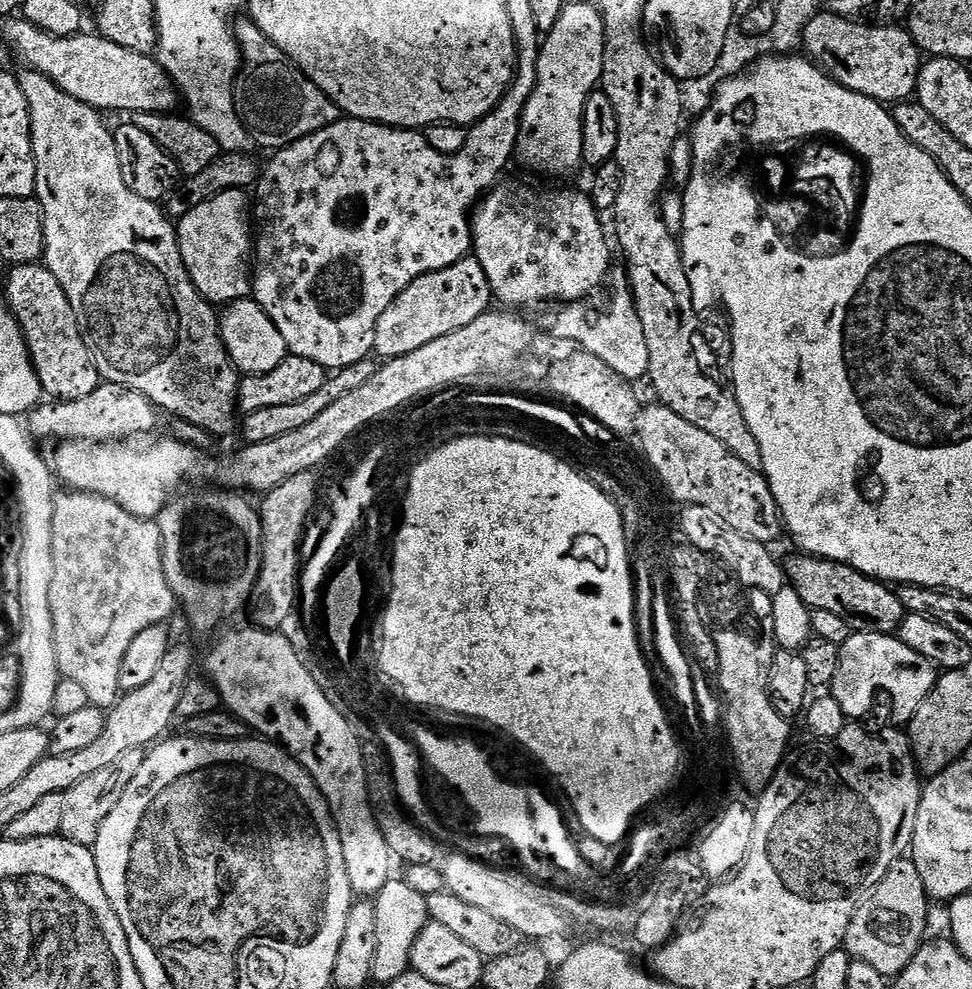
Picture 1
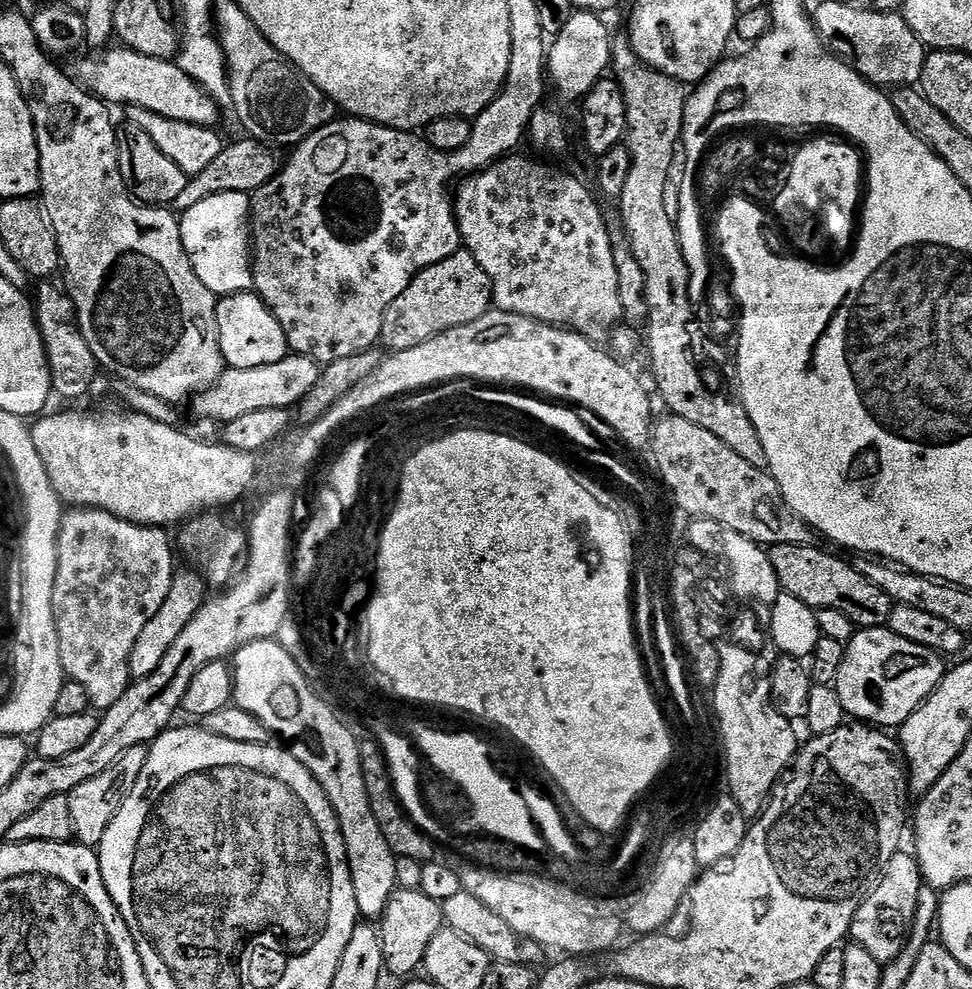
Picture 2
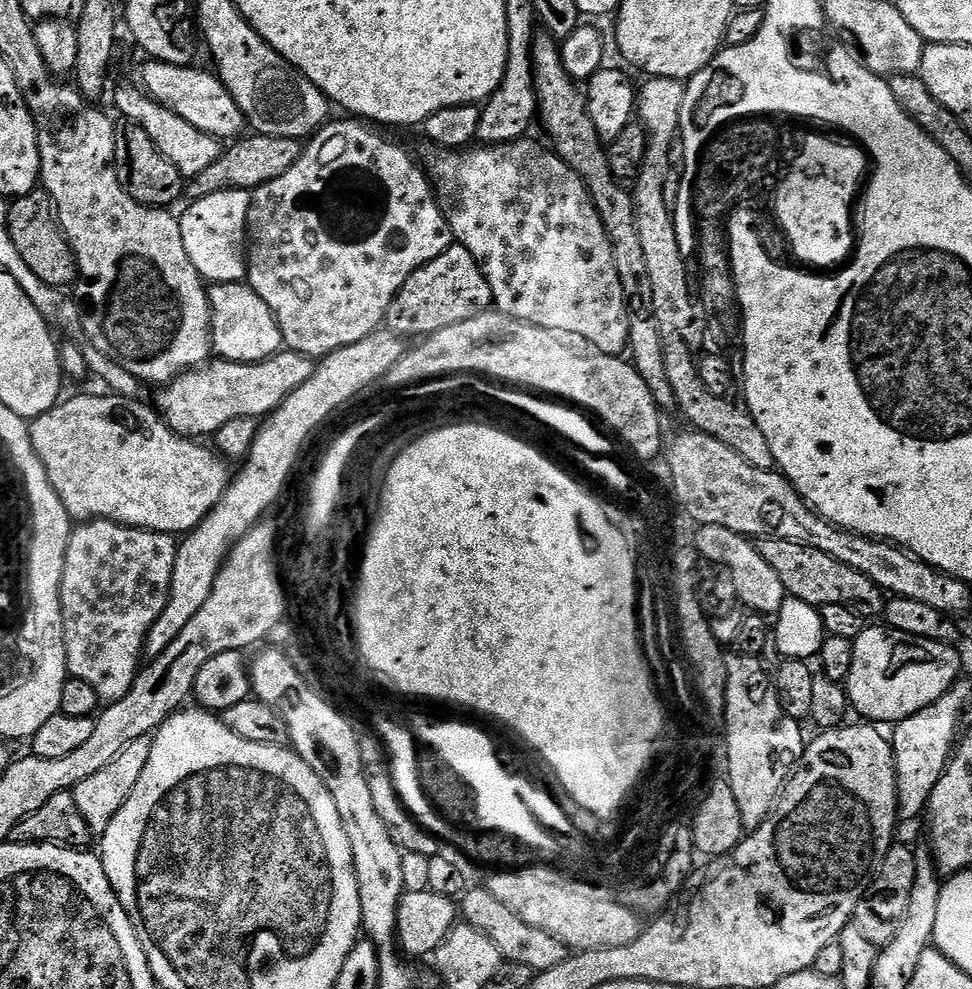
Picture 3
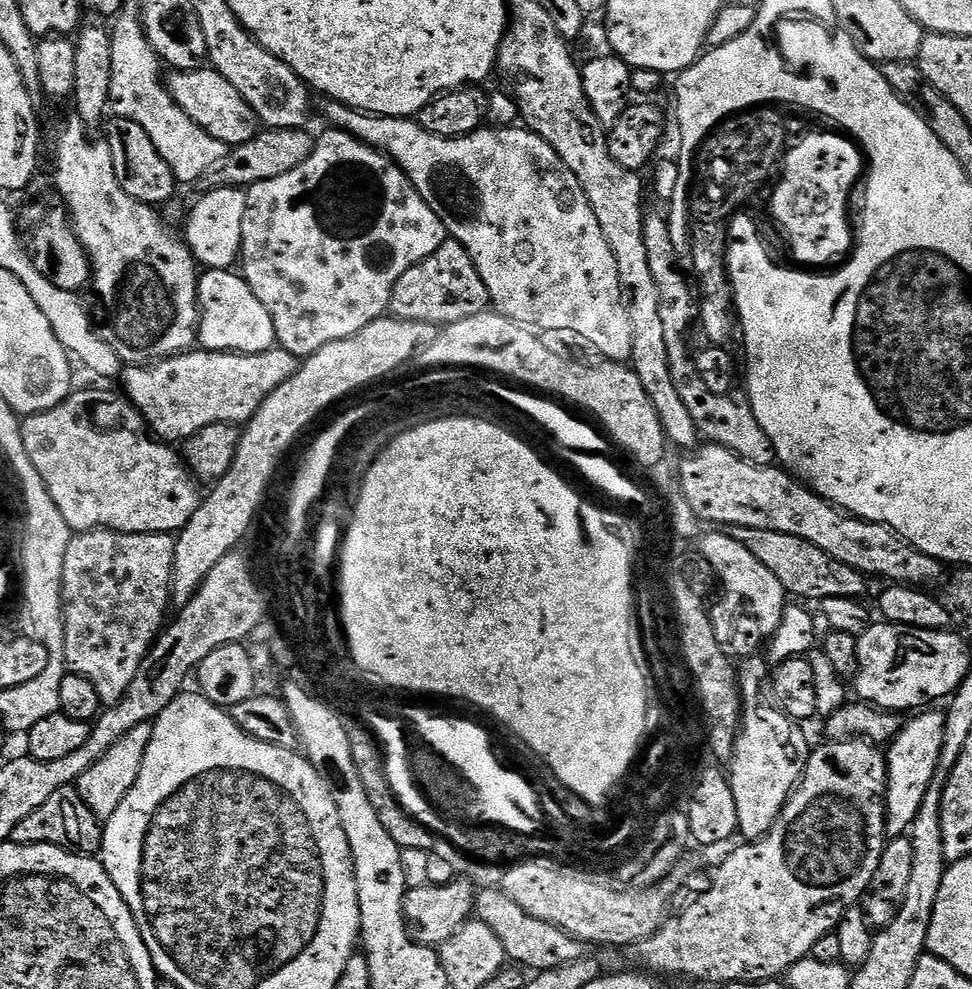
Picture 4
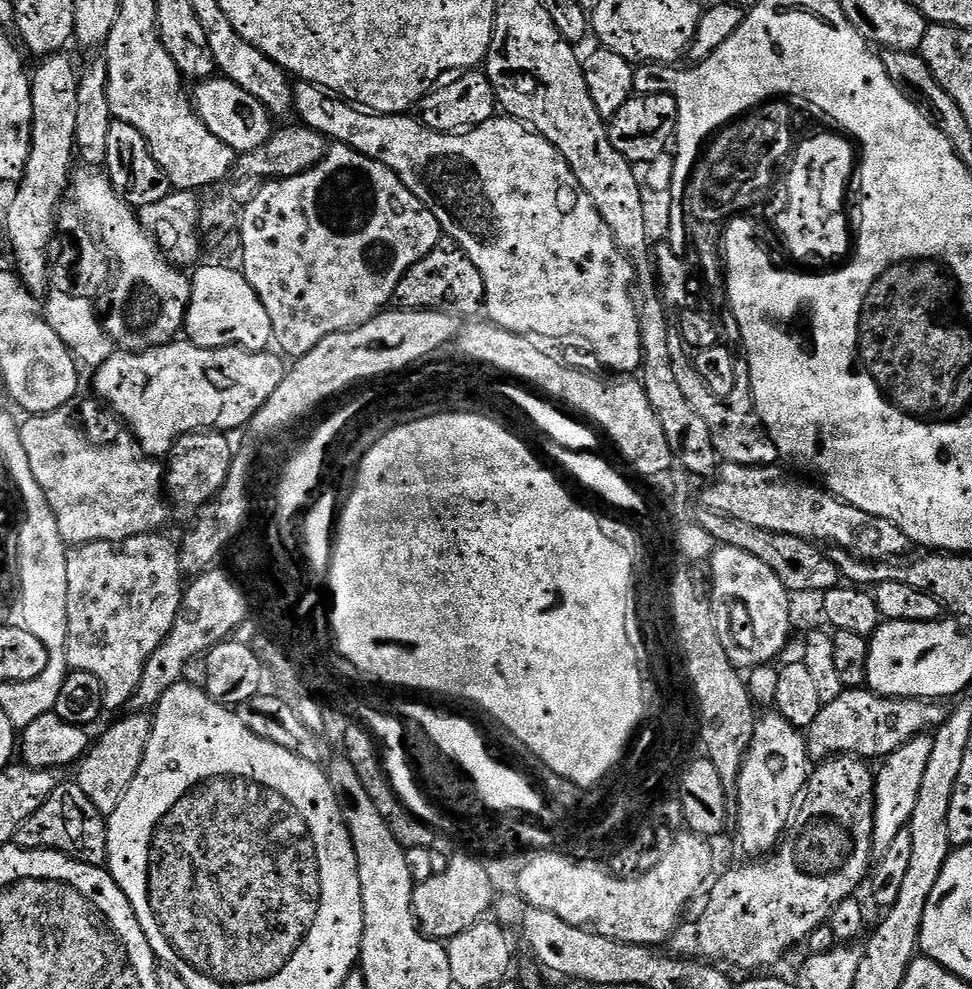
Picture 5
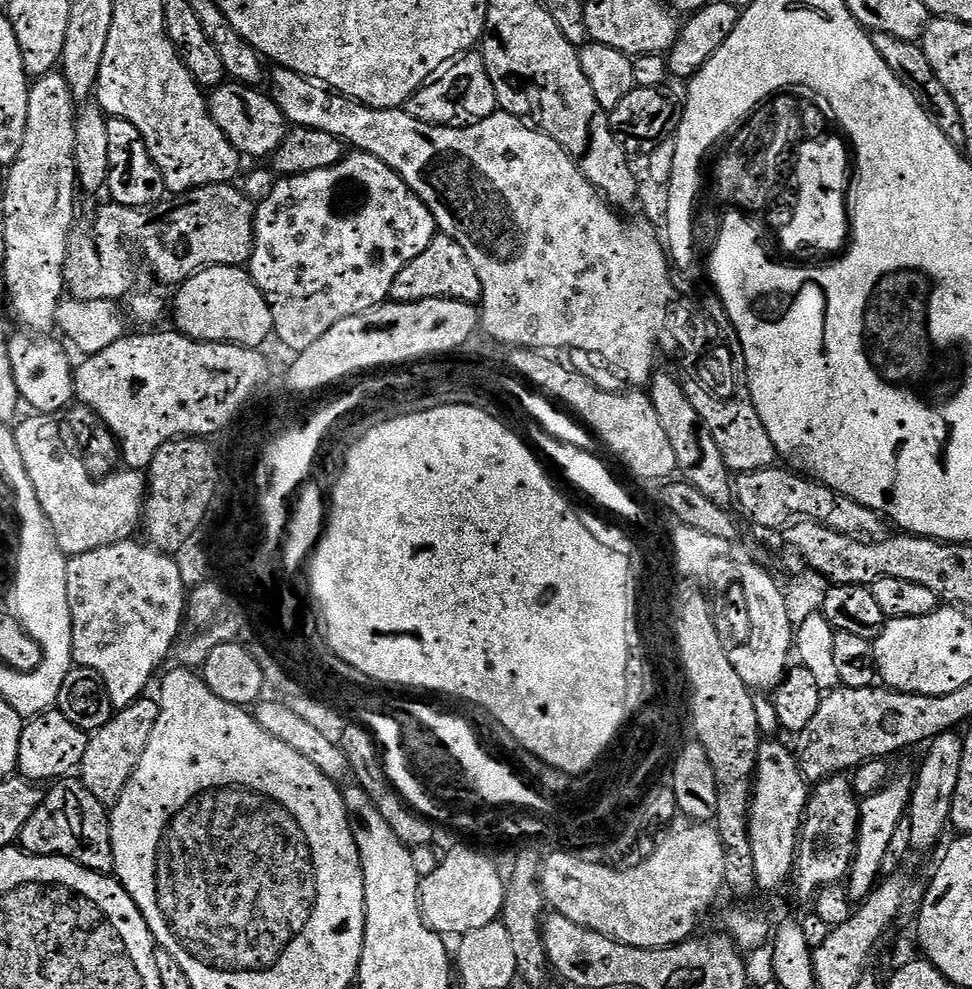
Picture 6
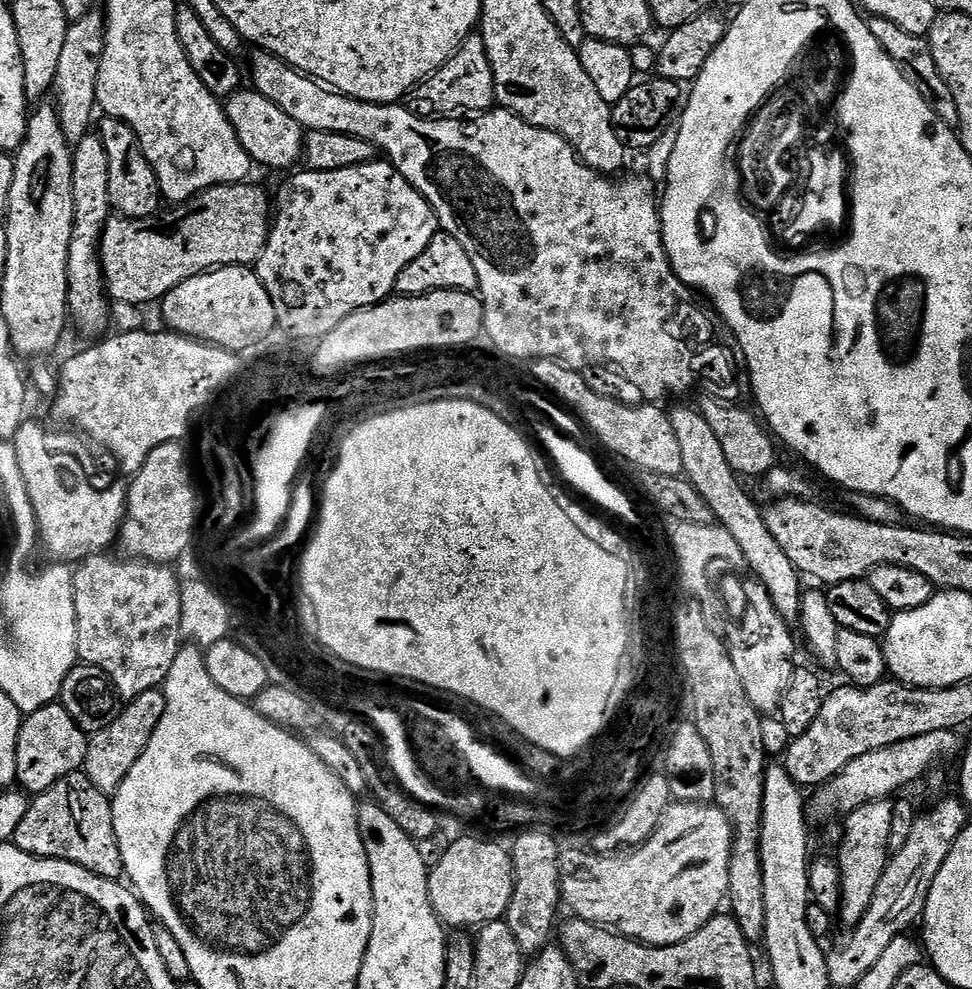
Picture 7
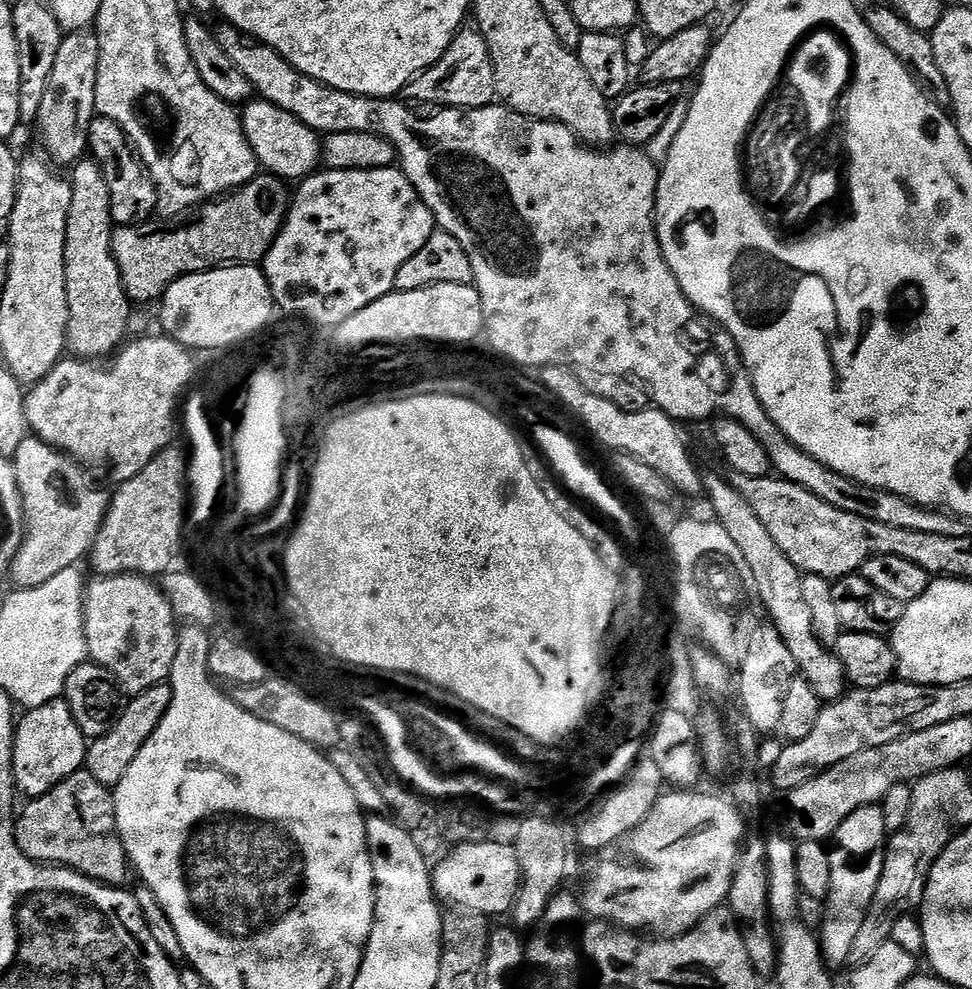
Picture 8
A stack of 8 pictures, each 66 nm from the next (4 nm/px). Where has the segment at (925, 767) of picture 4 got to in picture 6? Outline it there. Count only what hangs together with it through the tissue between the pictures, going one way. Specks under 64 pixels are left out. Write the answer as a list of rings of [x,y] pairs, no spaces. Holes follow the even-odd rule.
[[[900,776],[897,780],[889,779],[884,787],[860,800],[859,836],[856,839],[856,852],[852,855],[852,869],[846,877],[848,897],[853,902],[867,900],[876,889],[884,872],[882,858],[886,858],[886,849],[890,846],[890,838],[894,838],[894,830],[898,830],[898,822],[905,819],[911,797],[912,780]]]

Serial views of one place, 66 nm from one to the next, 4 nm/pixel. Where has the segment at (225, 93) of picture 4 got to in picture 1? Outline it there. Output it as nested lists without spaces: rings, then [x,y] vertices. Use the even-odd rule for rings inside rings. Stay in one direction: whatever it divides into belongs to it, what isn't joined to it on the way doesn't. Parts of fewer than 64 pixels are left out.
[[[12,18],[3,25],[8,44],[21,56],[27,67],[46,74],[70,98],[86,102],[86,106],[101,113],[108,112],[158,112],[168,114],[178,104],[178,93],[172,79],[155,55],[135,52],[126,46],[118,46],[105,36],[52,36],[23,18]]]

